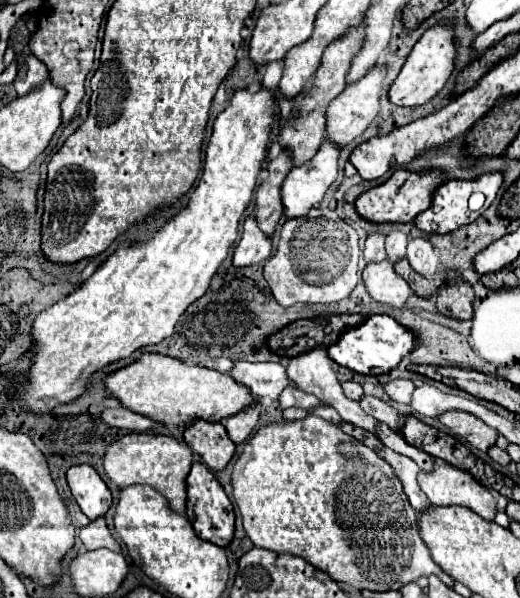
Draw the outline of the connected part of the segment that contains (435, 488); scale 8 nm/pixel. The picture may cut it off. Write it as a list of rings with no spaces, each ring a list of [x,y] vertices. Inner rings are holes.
[[[434,460],[434,468],[430,472],[420,470],[418,474],[418,484],[422,488],[422,492],[428,496],[428,500],[434,506],[466,506],[470,510],[474,510],[478,516],[482,516],[484,520],[494,520],[496,514],[496,500],[492,496],[492,492],[488,488],[484,488],[470,472],[460,470],[448,462],[442,460]]]

